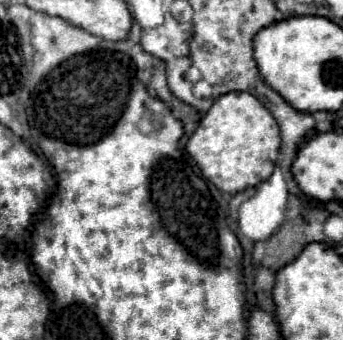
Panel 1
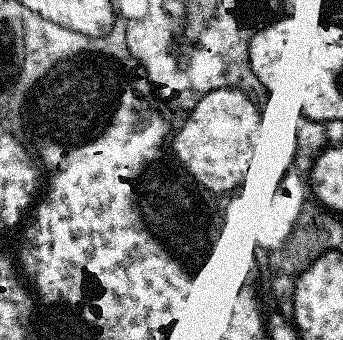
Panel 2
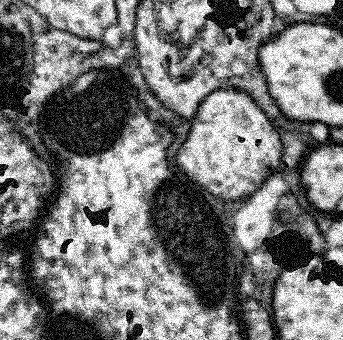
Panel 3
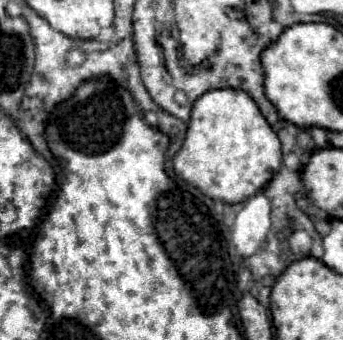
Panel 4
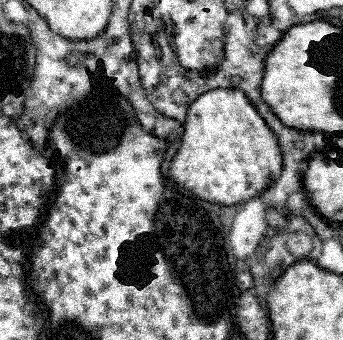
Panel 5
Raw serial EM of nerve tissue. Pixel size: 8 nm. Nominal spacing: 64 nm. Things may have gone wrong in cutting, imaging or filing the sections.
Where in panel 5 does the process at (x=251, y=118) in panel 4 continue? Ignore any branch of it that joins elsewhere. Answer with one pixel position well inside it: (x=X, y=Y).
(x=229, y=155)

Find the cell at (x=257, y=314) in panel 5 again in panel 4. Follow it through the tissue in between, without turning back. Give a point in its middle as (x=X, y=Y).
(x=257, y=327)

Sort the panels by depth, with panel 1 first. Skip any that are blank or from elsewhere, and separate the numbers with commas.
1, 2, 3, 4, 5

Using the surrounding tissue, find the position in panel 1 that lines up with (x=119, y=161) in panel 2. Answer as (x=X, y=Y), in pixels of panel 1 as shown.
(x=131, y=165)

